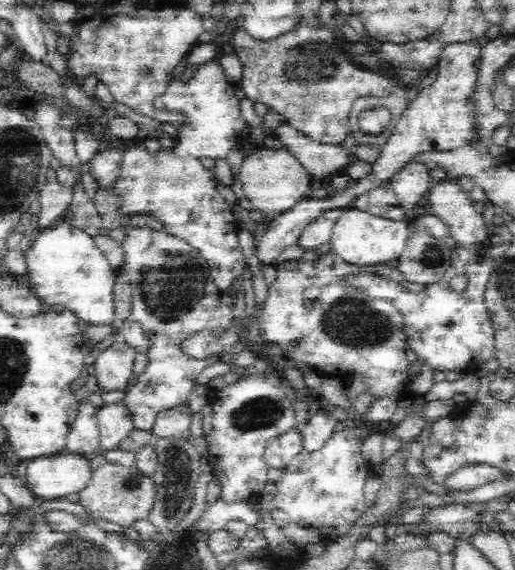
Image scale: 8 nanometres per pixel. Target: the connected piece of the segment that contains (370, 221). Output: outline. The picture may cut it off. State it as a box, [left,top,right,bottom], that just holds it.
[329,207,411,267]

